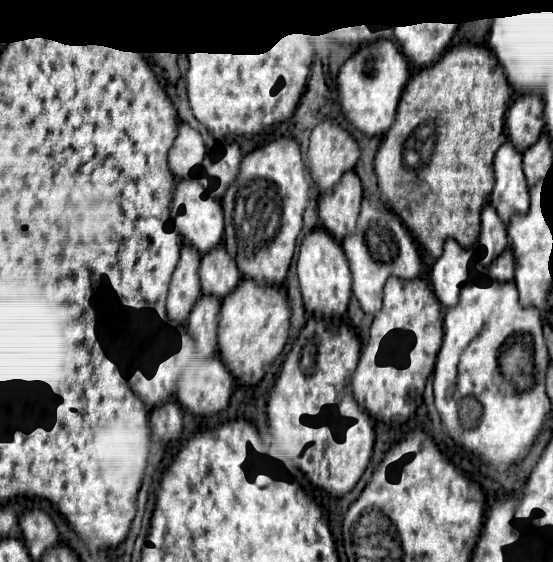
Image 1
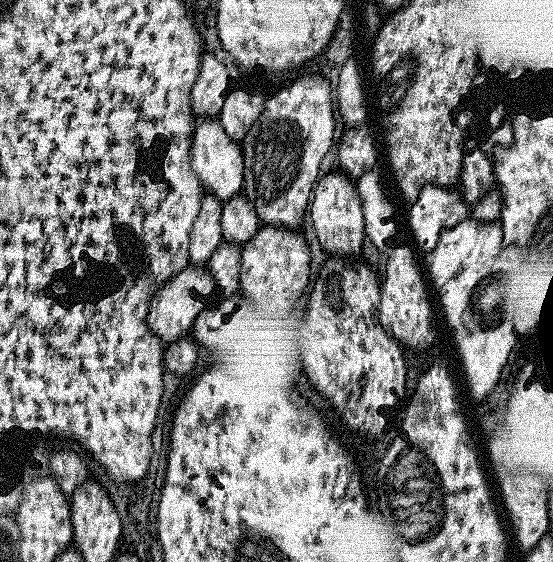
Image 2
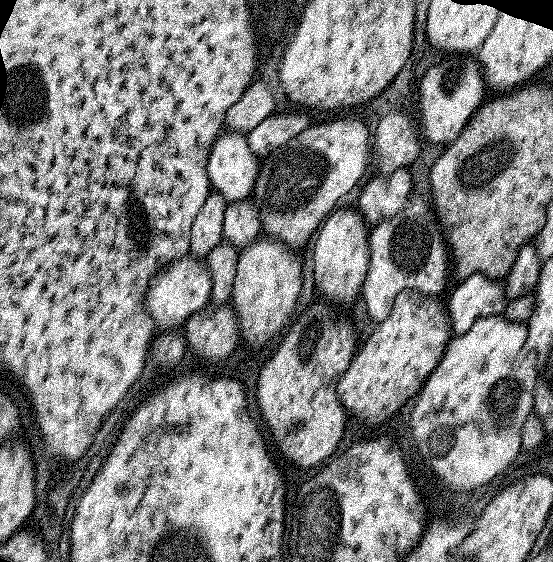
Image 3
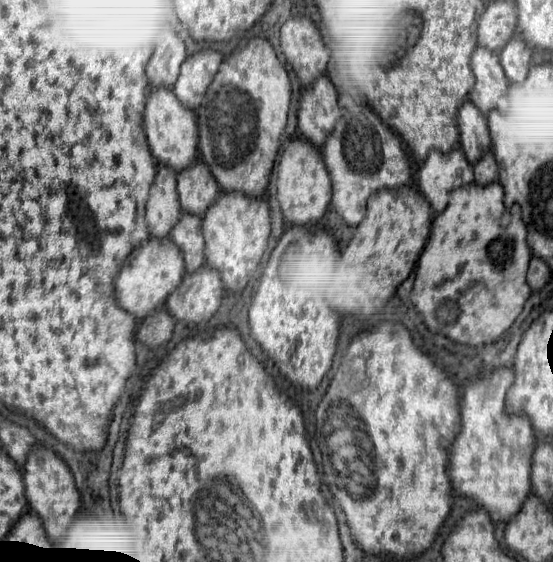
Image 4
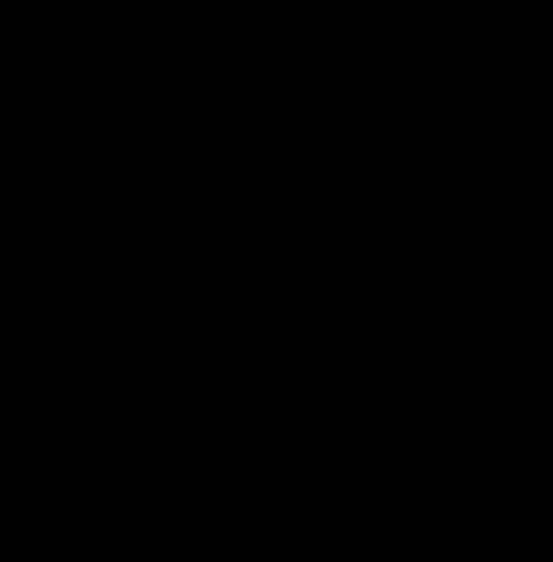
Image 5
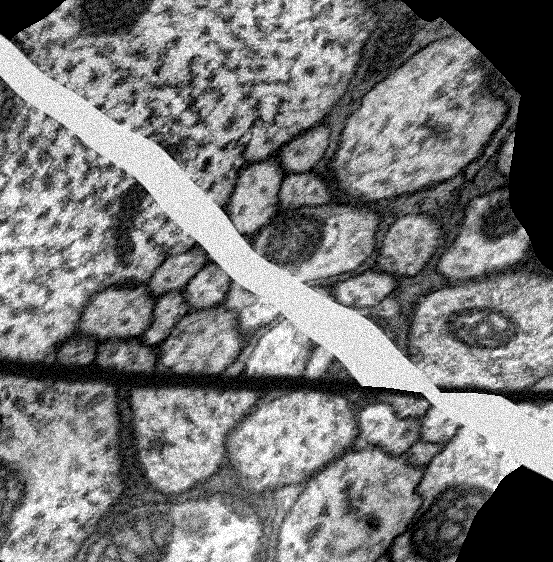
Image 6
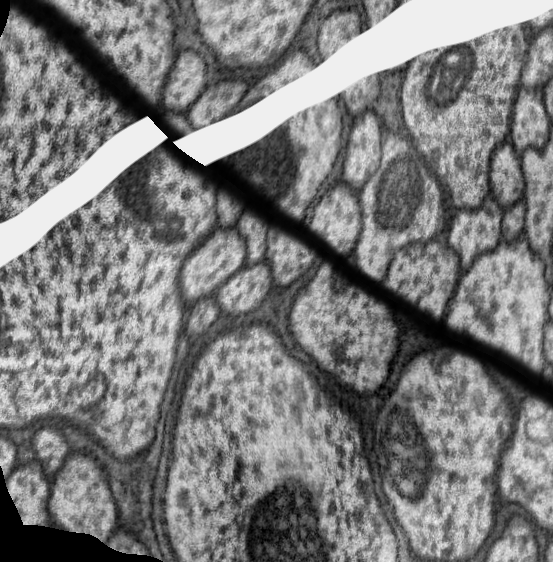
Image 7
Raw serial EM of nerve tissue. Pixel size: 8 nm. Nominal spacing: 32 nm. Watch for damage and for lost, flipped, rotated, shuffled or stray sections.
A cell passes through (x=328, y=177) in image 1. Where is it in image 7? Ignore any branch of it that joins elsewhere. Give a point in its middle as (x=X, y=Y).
(x=340, y=35)

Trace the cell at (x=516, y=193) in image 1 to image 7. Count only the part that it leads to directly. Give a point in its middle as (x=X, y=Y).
(x=529, y=124)

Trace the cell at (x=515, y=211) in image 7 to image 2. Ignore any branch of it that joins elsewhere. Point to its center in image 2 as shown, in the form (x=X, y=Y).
(x=488, y=209)

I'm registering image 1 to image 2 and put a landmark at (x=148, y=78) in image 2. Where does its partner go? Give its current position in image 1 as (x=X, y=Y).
(x=128, y=140)

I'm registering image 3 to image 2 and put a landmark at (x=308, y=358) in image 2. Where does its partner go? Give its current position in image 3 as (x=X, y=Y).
(x=262, y=394)

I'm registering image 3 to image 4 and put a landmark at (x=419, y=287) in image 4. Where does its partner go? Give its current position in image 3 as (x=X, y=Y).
(x=422, y=409)

